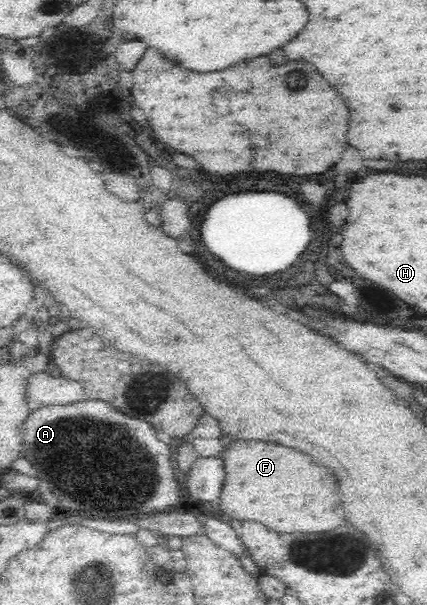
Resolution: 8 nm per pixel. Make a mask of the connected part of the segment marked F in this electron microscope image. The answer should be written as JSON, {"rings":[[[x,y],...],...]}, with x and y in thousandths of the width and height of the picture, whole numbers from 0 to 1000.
{"rings":[[[560,727],[543,731],[515,759],[527,775],[527,800],[499,836],[532,858],[611,863],[653,883],[681,879],[770,879],[803,866],[789,793],[775,777],[747,770],[728,754],[649,734]]]}

